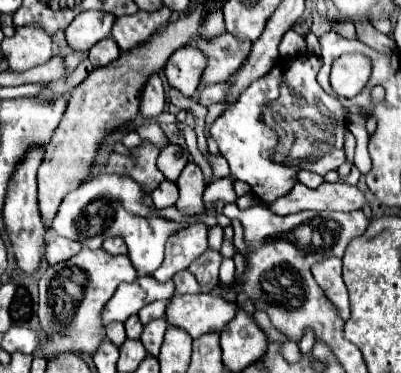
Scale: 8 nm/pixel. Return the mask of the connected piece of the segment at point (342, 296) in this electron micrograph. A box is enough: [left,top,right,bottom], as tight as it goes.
[312,257,350,321]

